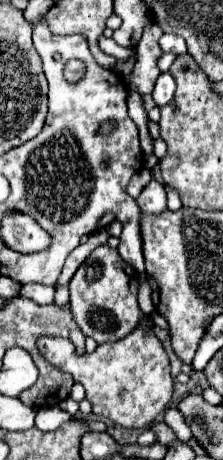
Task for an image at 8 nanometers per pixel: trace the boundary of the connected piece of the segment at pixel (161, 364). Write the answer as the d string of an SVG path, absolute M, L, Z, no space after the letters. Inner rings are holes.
M136 328L132 334L118 342L100 344L92 354L78 356L70 340L64 338L50 338L42 336L38 340L38 348L42 356L62 368L64 372L72 374L76 382L86 388L86 398L92 404L92 412L98 416L106 416L112 422L126 426L126 428L146 428L156 416L166 410L172 398L172 376L170 376L170 362L160 344L160 340L144 330Z

